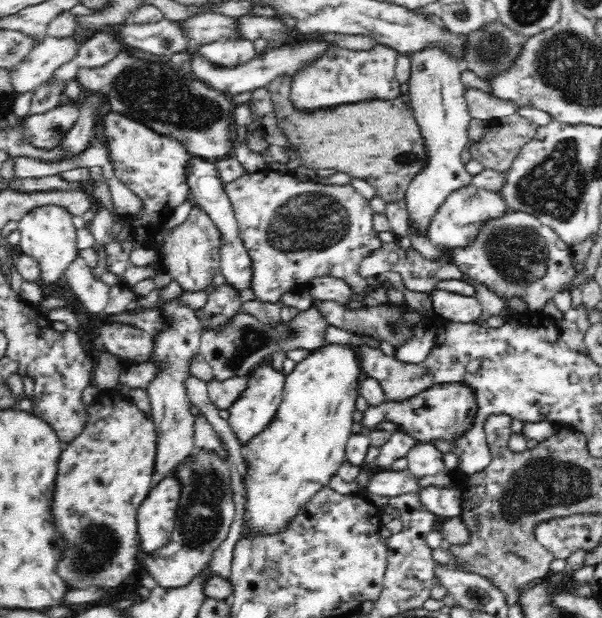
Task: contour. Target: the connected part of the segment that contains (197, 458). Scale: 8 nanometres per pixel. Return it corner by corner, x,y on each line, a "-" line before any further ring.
195,449
193,454
173,466
170,474
182,486
173,530
169,542
145,558
148,574
163,588
185,586
207,571
214,551
227,538
229,526
235,518
229,465
217,452

